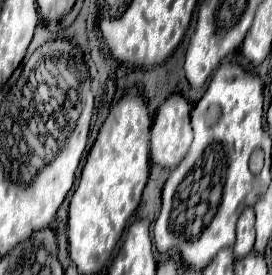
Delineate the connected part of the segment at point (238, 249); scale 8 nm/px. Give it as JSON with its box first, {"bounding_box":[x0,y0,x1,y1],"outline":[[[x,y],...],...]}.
{"bounding_box":[233,207,255,257],"outline":[[[247,207],[243,211],[243,215],[237,221],[237,241],[233,247],[233,257],[245,257],[253,251],[255,245],[255,211],[251,207]]]}

